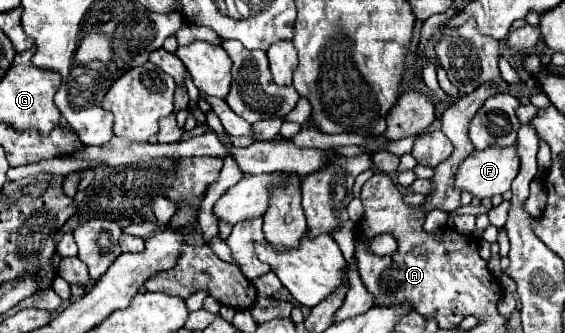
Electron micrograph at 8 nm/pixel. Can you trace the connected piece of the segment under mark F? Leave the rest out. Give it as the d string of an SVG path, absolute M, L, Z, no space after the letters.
M517 144L509 148L489 146L485 150L473 150L459 166L455 186L459 190L469 190L479 200L503 194L511 188L519 164Z

